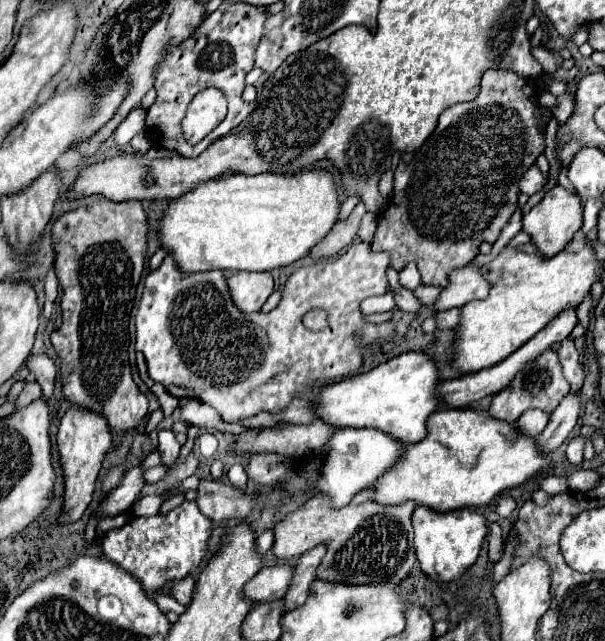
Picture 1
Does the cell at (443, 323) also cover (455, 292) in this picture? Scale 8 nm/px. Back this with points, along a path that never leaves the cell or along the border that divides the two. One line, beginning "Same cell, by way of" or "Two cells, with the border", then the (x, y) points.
Two cells, with the border (438, 312), (447, 311), (448, 309), (453, 308), (461, 308)

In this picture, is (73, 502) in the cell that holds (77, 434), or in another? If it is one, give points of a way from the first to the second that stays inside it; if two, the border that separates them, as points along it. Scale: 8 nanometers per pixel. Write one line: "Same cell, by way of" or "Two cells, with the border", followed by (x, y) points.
Same cell, by way of (88, 453), (90, 466)

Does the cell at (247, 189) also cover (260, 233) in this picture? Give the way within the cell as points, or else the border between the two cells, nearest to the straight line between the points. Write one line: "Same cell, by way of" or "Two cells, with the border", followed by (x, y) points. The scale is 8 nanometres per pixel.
Same cell, by way of (245, 211)

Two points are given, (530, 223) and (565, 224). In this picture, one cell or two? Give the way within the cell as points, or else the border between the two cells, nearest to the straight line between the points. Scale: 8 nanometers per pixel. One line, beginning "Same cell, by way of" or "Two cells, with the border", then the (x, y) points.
Same cell, by way of (548, 220)

